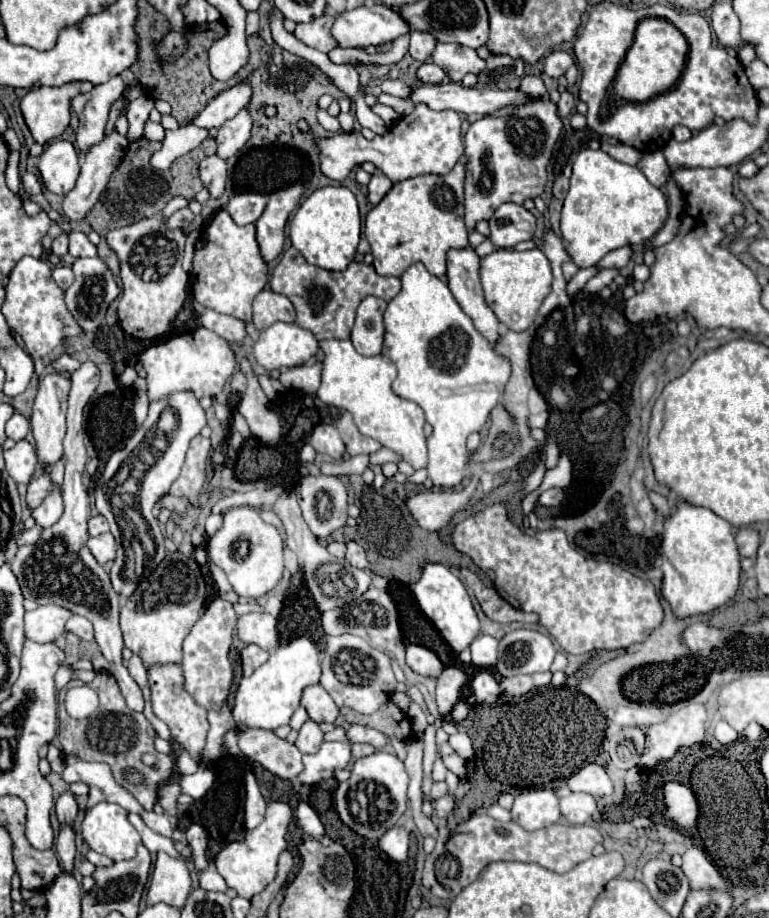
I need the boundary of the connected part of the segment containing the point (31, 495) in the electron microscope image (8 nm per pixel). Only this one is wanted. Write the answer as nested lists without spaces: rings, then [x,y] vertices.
[[[43,473],[37,479],[33,479],[29,483],[29,489],[27,489],[27,505],[31,509],[35,509],[51,493],[51,489],[53,489],[53,481],[51,481],[51,477],[47,473]]]

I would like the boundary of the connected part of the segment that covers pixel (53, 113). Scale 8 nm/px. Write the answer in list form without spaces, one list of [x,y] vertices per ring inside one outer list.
[[[75,81],[61,87],[39,87],[21,99],[21,113],[31,131],[31,137],[45,145],[59,137],[69,127],[71,99],[79,93],[91,91],[89,81]]]

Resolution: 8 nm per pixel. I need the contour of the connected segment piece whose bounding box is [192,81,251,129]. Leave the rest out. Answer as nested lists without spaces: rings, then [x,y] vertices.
[[[243,81],[213,97],[213,101],[207,103],[207,107],[193,119],[192,123],[203,129],[221,127],[227,119],[235,117],[249,103],[249,99],[251,99],[251,87]]]

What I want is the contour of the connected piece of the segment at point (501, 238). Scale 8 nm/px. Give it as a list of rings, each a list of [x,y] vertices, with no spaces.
[[[505,203],[489,219],[491,243],[499,249],[511,249],[521,241],[527,241],[535,233],[535,217],[523,205]]]

